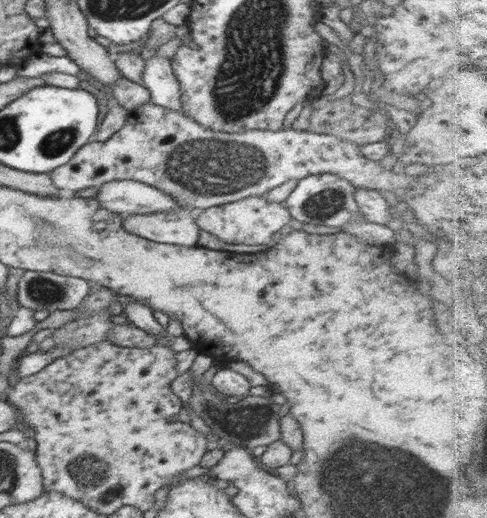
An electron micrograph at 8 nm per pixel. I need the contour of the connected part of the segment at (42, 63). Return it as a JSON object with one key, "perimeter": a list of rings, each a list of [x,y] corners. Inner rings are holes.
{"perimeter":[[[46,53],[31,55],[17,71],[18,78],[37,78],[48,72],[64,72],[77,76],[81,68],[67,56],[48,56]]]}

